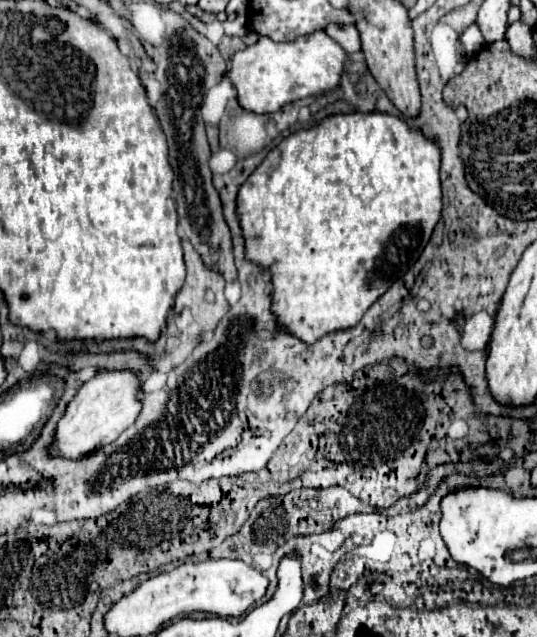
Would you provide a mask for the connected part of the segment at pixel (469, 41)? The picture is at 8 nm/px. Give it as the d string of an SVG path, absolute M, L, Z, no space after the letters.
M472 23L472 25L460 35L460 41L462 41L462 45L466 47L466 53L468 53L468 55L476 55L476 53L486 45L486 41L484 41L484 37L482 37L482 31L480 31L480 27L478 27L476 23Z

